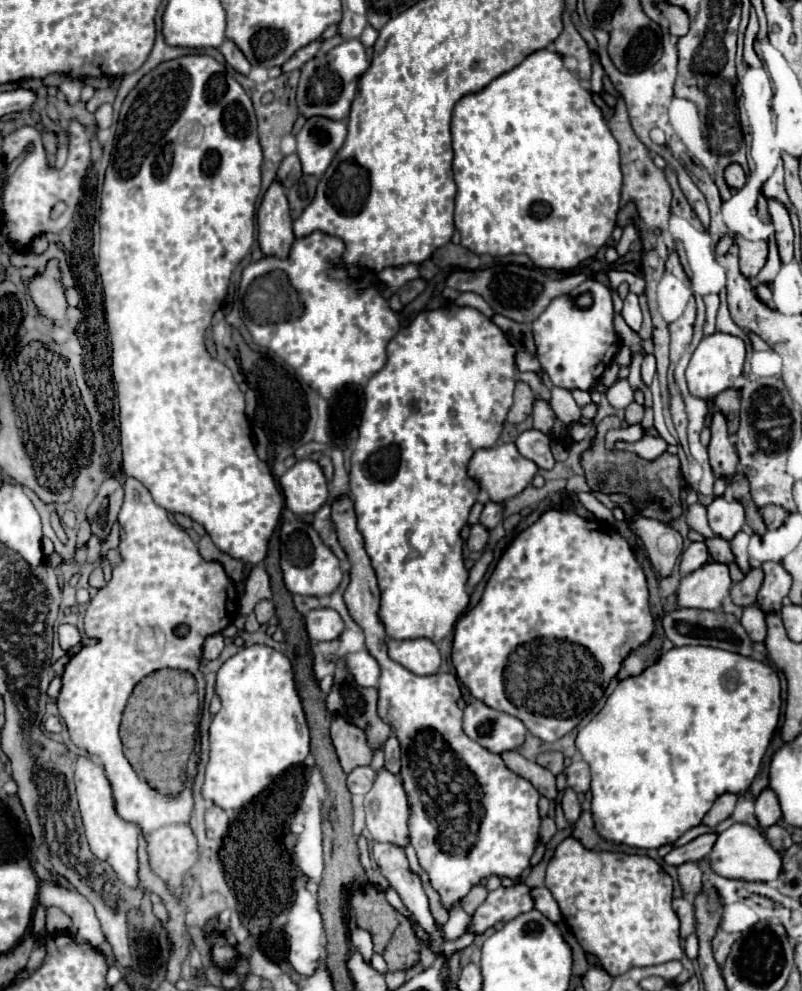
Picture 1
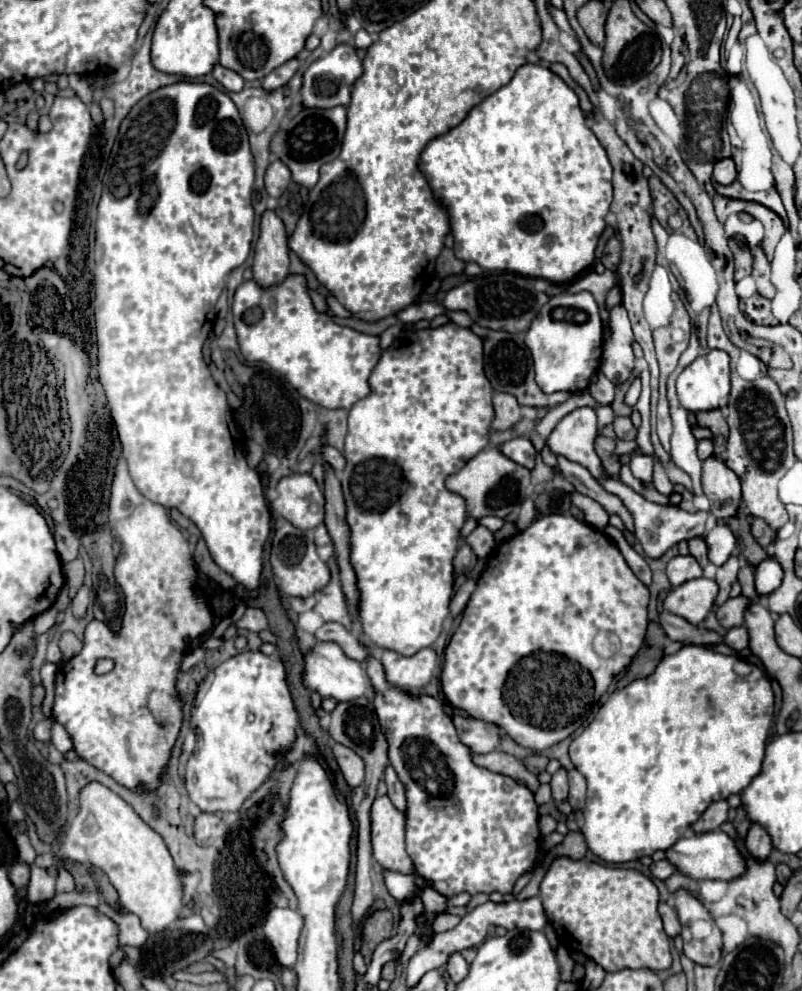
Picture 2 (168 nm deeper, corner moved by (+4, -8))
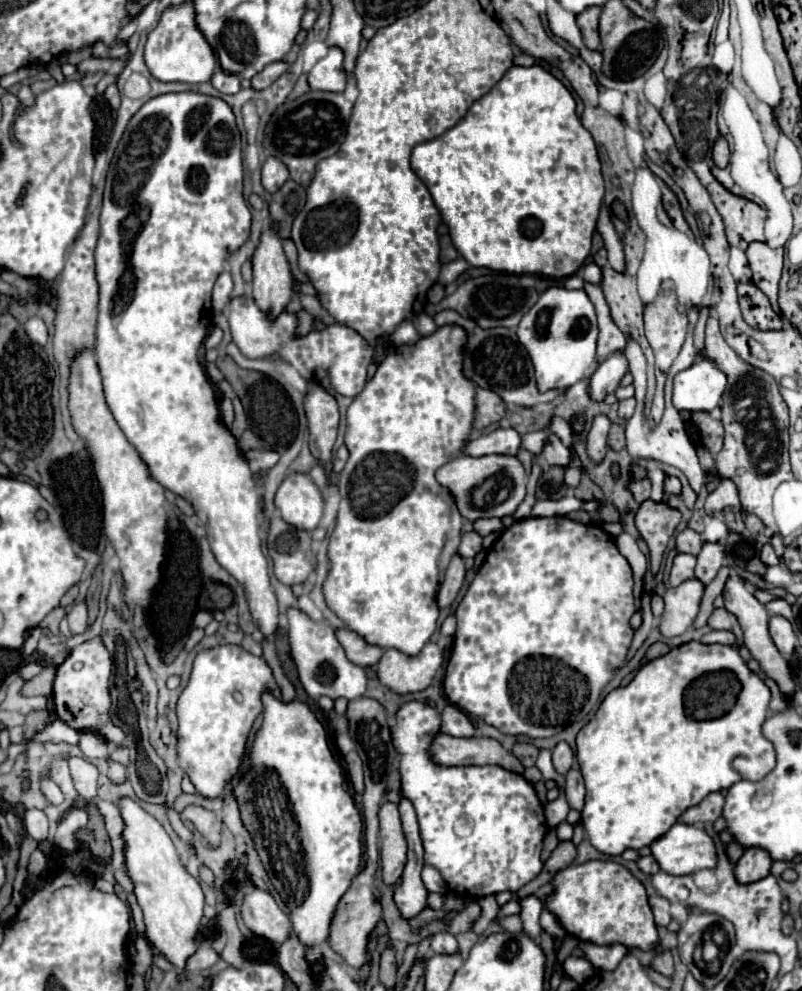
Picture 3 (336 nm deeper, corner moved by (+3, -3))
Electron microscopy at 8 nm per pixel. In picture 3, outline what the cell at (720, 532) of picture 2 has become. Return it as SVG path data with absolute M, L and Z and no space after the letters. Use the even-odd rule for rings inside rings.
M704 543L700 555L698 555L698 565L696 565L696 577L706 585L710 583L718 569L722 567L722 561L726 557L726 547L722 543Z

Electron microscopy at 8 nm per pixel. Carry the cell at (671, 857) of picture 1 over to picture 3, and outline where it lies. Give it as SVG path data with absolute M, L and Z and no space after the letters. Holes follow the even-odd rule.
M650 855L650 857L640 857L640 859L638 859L638 867L640 867L644 873L648 873L648 875L654 875L654 873L660 871L660 865L656 863L656 859L652 859L652 855Z

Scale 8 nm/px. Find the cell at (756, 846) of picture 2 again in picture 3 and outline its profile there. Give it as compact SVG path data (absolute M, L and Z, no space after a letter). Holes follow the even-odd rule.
M750 847L736 863L736 879L740 883L758 881L770 873L770 865L772 865L772 857L766 849Z

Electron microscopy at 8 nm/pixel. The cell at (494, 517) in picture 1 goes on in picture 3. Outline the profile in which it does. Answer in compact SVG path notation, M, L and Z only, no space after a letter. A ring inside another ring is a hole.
M476 531L464 533L462 543L458 547L458 553L462 557L476 557L480 551L482 551L482 535L478 535Z

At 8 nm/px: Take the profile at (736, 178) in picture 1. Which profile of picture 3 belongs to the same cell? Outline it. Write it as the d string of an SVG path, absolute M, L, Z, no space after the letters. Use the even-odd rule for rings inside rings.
M720 137L720 139L714 143L712 157L714 157L714 163L716 163L720 169L726 169L726 167L728 167L728 163L730 163L730 149L728 149L728 143L726 143L724 137Z

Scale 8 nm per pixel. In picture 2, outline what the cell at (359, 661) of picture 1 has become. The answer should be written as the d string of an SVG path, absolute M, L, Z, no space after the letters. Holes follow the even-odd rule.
M317 642L305 654L303 684L309 692L317 692L321 698L335 698L337 702L349 702L349 700L361 698L367 692L369 678L365 674L363 664L347 658L335 642Z

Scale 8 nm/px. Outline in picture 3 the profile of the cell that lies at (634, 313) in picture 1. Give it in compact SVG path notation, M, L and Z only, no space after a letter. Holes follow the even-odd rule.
M614 351L608 359L604 359L592 375L592 383L588 387L590 397L602 401L608 393L616 391L622 377L628 373L628 359L622 351Z

